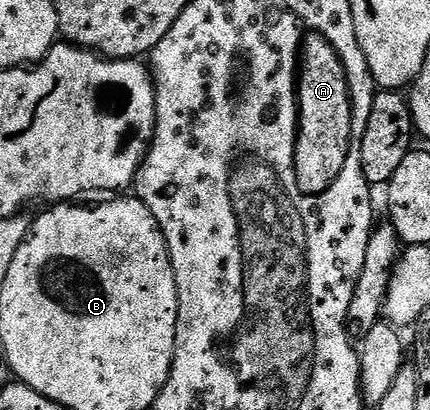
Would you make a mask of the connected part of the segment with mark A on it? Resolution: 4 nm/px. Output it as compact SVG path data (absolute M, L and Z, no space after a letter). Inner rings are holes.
M320 32L307 33L301 41L297 75L297 133L295 144L295 185L304 196L320 196L337 180L352 147L354 137L354 102L352 86L348 84L345 61L339 58L335 48Z

